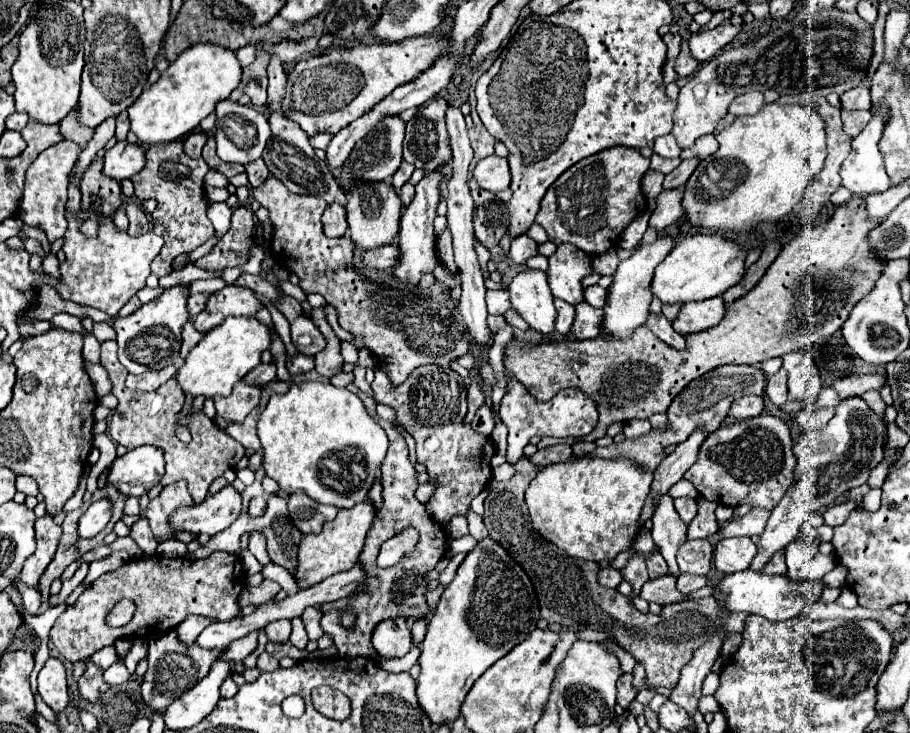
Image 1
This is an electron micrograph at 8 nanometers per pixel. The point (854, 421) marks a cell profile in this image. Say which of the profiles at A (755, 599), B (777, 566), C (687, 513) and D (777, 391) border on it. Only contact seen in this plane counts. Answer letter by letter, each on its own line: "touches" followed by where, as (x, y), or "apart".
A: touches (755, 570)
B: touches (771, 558)
C: apart
D: apart

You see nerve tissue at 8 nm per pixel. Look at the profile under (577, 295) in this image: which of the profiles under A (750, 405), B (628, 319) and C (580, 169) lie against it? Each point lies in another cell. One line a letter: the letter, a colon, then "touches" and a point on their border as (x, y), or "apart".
A: apart
B: apart
C: touches (575, 247)

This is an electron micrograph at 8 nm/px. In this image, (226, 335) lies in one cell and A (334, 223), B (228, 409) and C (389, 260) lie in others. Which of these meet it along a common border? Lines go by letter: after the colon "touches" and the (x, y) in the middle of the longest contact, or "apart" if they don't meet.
A: apart
B: touches (229, 394)
C: apart

